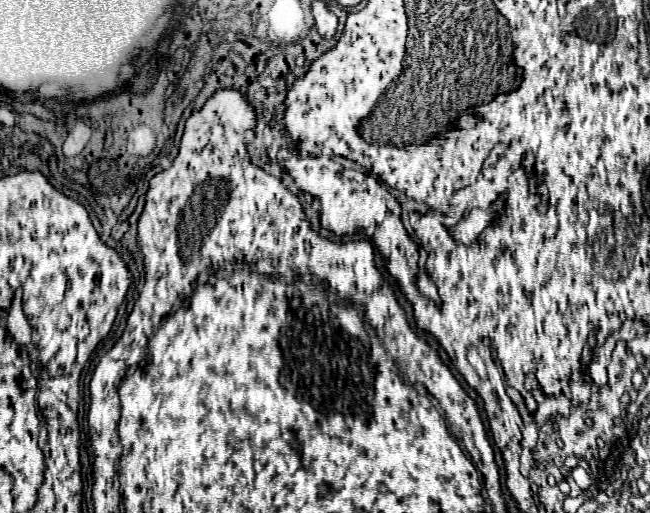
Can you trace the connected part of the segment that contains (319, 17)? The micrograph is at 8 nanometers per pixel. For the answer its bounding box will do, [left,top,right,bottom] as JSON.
[312,2,338,38]

